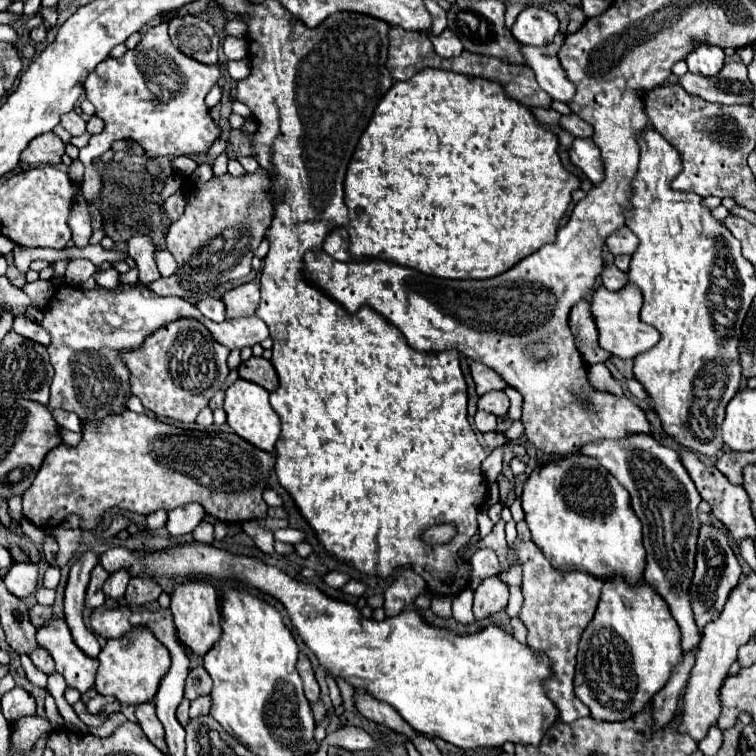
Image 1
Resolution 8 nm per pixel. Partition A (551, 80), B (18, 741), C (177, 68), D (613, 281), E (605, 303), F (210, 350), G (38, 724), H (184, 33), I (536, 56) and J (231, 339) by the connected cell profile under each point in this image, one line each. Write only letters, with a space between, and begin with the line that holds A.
A I
B G
C
D
E
F
H
J

